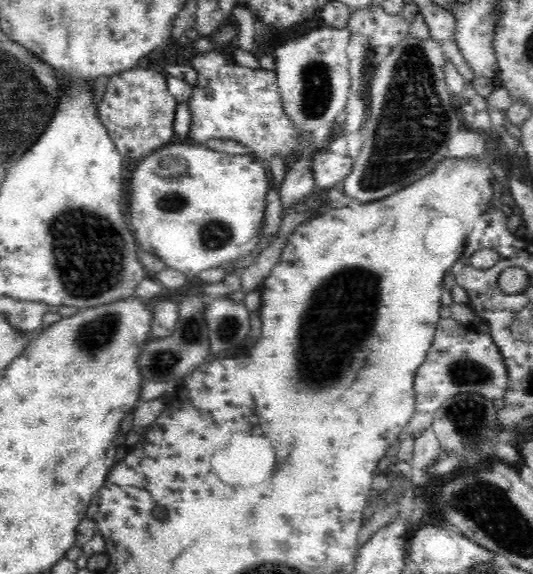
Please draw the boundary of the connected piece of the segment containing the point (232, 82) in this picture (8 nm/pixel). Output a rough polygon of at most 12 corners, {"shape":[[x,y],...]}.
{"shape":[[194,55],[185,138],[236,141],[267,165],[312,148],[275,71]]}

